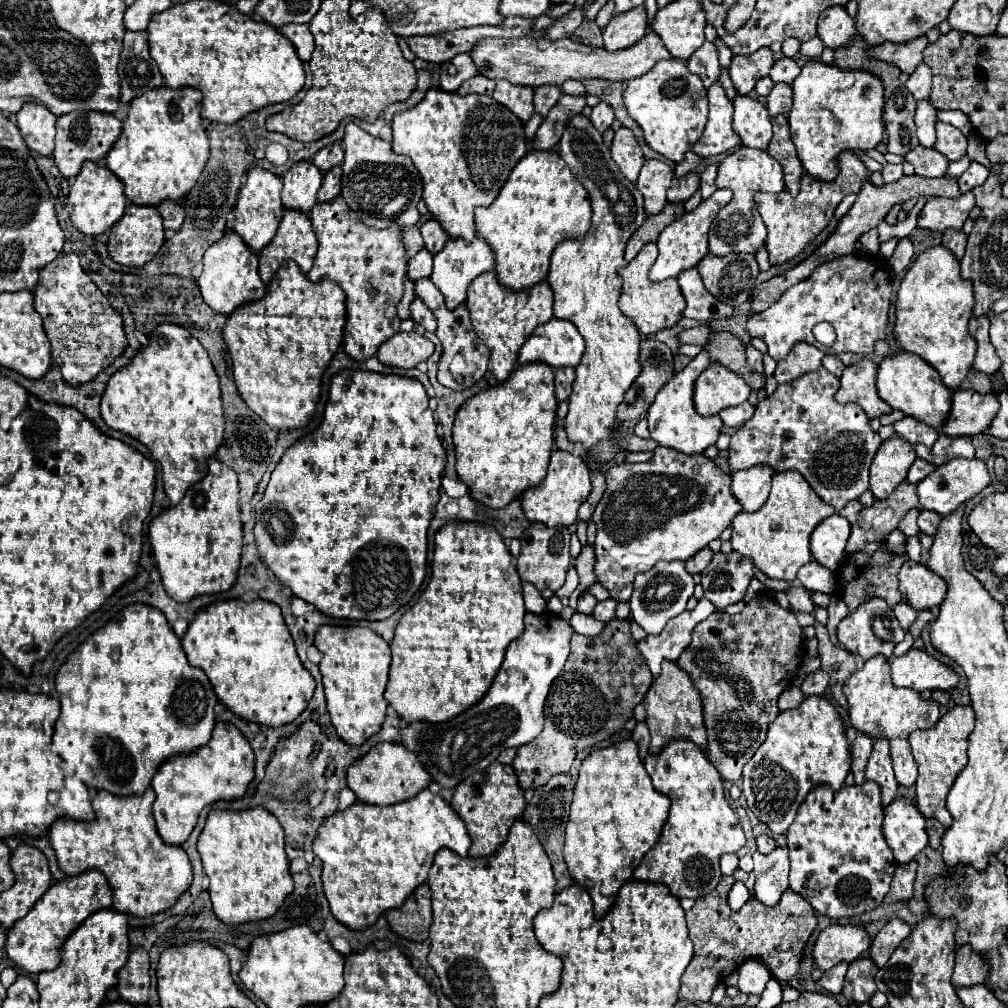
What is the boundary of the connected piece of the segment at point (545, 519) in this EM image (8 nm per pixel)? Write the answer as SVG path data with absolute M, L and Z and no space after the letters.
M554 450L550 464L548 464L548 474L542 480L540 486L528 488L522 496L522 510L526 514L526 518L530 522L540 522L548 528L554 526L570 526L576 522L576 512L580 508L580 504L584 502L584 498L588 498L592 490L590 484L590 468L586 466L586 462L582 458L572 456L570 452L564 450Z

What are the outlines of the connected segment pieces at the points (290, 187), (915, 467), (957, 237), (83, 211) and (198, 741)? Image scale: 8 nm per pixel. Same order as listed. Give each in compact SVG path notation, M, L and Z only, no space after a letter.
M298 162L282 176L282 182L282 206L310 212L316 204L316 192L322 186L322 172L312 162Z
M916 460L908 472L908 482L910 484L918 484L920 480L924 480L928 474L932 474L932 470L936 470L936 466L932 466L930 462L924 462L924 460Z
M946 230L942 236L942 246L946 246L958 260L962 260L966 250L966 234L956 230Z
M86 162L80 170L80 174L76 176L74 184L70 186L70 194L68 194L68 204L66 204L68 212L70 212L70 220L72 224L82 232L82 234L102 234L108 232L124 214L126 210L126 196L124 196L124 186L120 182L120 178L116 178L104 164L96 164L96 162Z
M132 604L126 606L118 618L114 618L112 622L108 622L104 628L100 628L96 634L92 634L70 658L68 662L60 668L58 676L56 676L56 692L60 696L60 704L62 704L62 712L60 718L56 722L56 730L54 730L54 740L52 746L56 750L56 754L76 770L76 774L82 778L82 782L90 788L96 790L106 790L114 796L140 796L144 794L144 790L150 786L152 776L156 774L156 770L172 756L182 756L182 754L192 754L196 752L196 748L202 748L204 744L208 744L214 724L216 724L216 714L214 714L214 706L218 702L212 684L208 680L208 676L200 670L188 664L186 654L182 650L180 640L176 638L176 634L172 632L172 628L168 626L164 614L160 614L160 610L152 608L152 606L144 606L144 604Z

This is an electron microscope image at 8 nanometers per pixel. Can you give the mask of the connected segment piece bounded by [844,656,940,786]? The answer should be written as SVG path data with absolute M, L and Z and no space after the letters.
M874 656L866 660L864 668L854 672L846 684L844 694L848 698L848 712L852 726L868 734L870 738L886 738L890 742L890 756L894 770L900 774L902 786L912 786L918 778L916 762L910 754L908 734L914 730L932 728L940 718L940 708L932 700L922 700L922 696L910 688L896 688L890 680L890 664L882 656Z

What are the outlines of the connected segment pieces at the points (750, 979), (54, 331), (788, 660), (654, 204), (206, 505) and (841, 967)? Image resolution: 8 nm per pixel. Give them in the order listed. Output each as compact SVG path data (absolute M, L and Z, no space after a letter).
M746 960L740 968L738 968L738 988L744 994L762 994L766 988L766 982L772 978L770 970L758 962L758 960Z
M60 254L40 270L40 280L34 290L34 308L42 316L44 330L52 344L52 364L70 386L92 382L128 348L122 316L82 270L78 254Z
M764 594L754 596L742 612L730 616L726 612L714 612L700 622L692 632L692 642L682 652L678 666L690 674L692 682L702 694L704 724L708 732L708 760L716 766L722 778L736 782L742 776L744 764L754 756L760 744L766 740L768 724L776 720L776 700L780 692L790 686L798 674L804 656L802 626L790 610L784 610L774 598Z
M646 160L640 176L638 176L638 190L644 196L644 210L648 216L658 214L666 204L666 190L670 188L674 178L672 168L662 160Z
M216 458L208 460L208 474L196 482L184 500L164 510L150 524L150 546L166 592L176 602L190 602L202 594L220 594L234 586L242 554L242 522L236 472Z
M836 964L834 968L826 970L824 976L818 980L818 984L828 990L830 994L838 994L842 992L842 984L844 984L844 976L846 976L846 970L848 970L848 964Z

